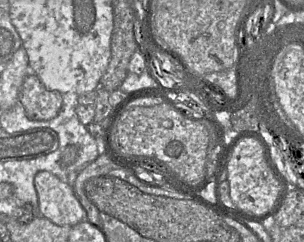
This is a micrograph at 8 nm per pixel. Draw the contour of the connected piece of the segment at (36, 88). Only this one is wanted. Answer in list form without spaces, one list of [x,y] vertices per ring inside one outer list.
[[[29,73],[20,88],[19,102],[29,119],[48,121],[61,111],[63,95],[59,91],[48,90],[35,73]]]

